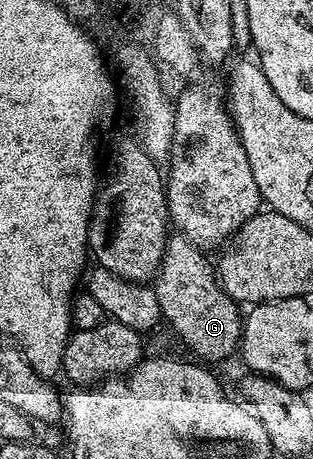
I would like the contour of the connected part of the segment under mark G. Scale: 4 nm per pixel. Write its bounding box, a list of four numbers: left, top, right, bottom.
[153,235,244,361]

